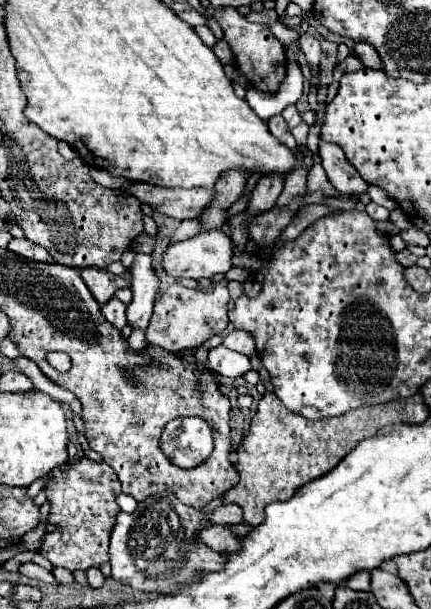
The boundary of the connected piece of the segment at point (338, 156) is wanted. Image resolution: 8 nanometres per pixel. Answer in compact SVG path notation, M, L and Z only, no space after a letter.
M323 142L319 144L321 164L327 172L329 182L343 194L363 194L367 192L369 184L359 176L359 172L349 164L343 150L337 144Z

